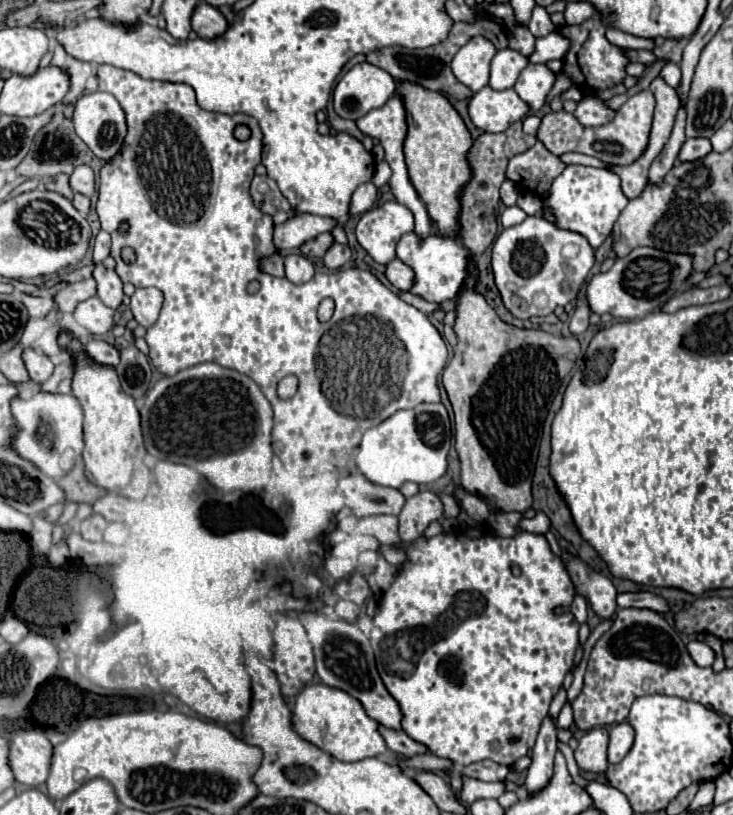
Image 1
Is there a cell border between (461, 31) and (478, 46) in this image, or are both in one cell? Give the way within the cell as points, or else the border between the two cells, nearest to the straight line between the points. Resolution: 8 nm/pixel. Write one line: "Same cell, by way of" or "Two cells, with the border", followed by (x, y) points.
Two cells, with the border (473, 93), (465, 84), (459, 83), (456, 80), (451, 69), (452, 58), (474, 36), (485, 36), (492, 44), (495, 44), (497, 49)

